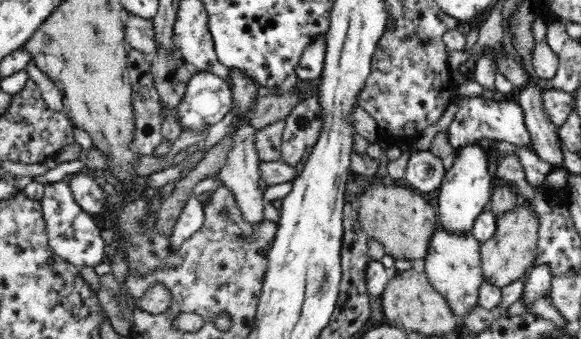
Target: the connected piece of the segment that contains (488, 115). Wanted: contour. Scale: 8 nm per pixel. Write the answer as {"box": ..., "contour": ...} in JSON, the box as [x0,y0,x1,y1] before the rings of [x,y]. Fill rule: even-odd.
{"box":[443,95,530,170],"contour":[[[489,95],[462,96],[456,99],[457,112],[454,120],[449,125],[449,142],[453,146],[451,155],[443,158],[443,165],[447,170],[453,163],[455,149],[462,145],[479,142],[483,137],[489,137],[500,141],[509,141],[515,145],[524,145],[530,149],[530,139],[525,127],[524,115],[519,104],[513,98],[504,102],[496,102]]]}

